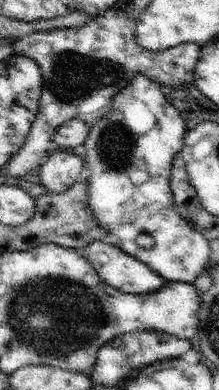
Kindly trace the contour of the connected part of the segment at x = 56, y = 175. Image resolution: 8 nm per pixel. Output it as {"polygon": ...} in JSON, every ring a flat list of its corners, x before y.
{"polygon":[[64,147,49,151,46,161,39,170,39,181,48,193,62,194,77,182,85,159,74,152,66,152]]}

